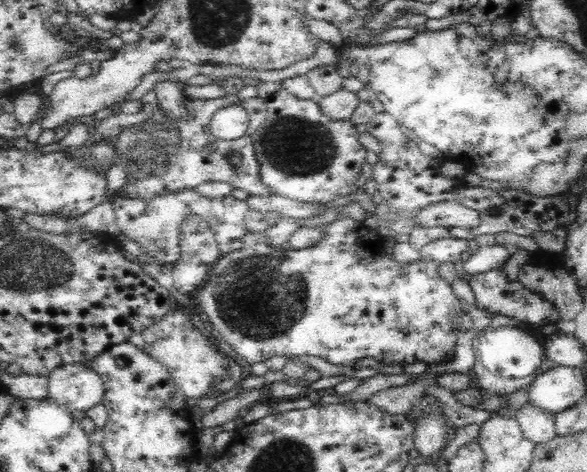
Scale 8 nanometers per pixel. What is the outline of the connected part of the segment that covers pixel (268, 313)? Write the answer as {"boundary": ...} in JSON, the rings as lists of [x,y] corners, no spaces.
{"boundary":[[[349,217],[335,219],[330,225],[321,227],[323,229],[323,238],[313,244],[307,246],[302,250],[284,250],[281,246],[271,245],[267,241],[267,233],[263,232],[249,232],[242,238],[241,243],[237,245],[237,249],[223,255],[220,259],[213,262],[209,267],[208,274],[203,281],[203,284],[194,292],[196,302],[199,303],[201,312],[209,318],[211,322],[210,328],[213,332],[218,334],[241,358],[245,358],[247,362],[254,363],[265,361],[271,356],[301,356],[303,354],[310,354],[311,356],[319,356],[325,358],[331,364],[341,364],[343,366],[350,366],[354,368],[357,359],[375,358],[379,362],[386,362],[391,364],[411,364],[413,362],[421,361],[428,364],[440,362],[445,360],[446,354],[454,351],[456,347],[456,340],[458,337],[457,329],[451,326],[449,317],[455,312],[459,314],[464,311],[463,303],[455,295],[451,283],[443,280],[439,276],[439,263],[431,260],[417,260],[413,264],[400,264],[393,254],[386,252],[385,237],[379,235],[371,223],[363,221],[355,221]]]}

